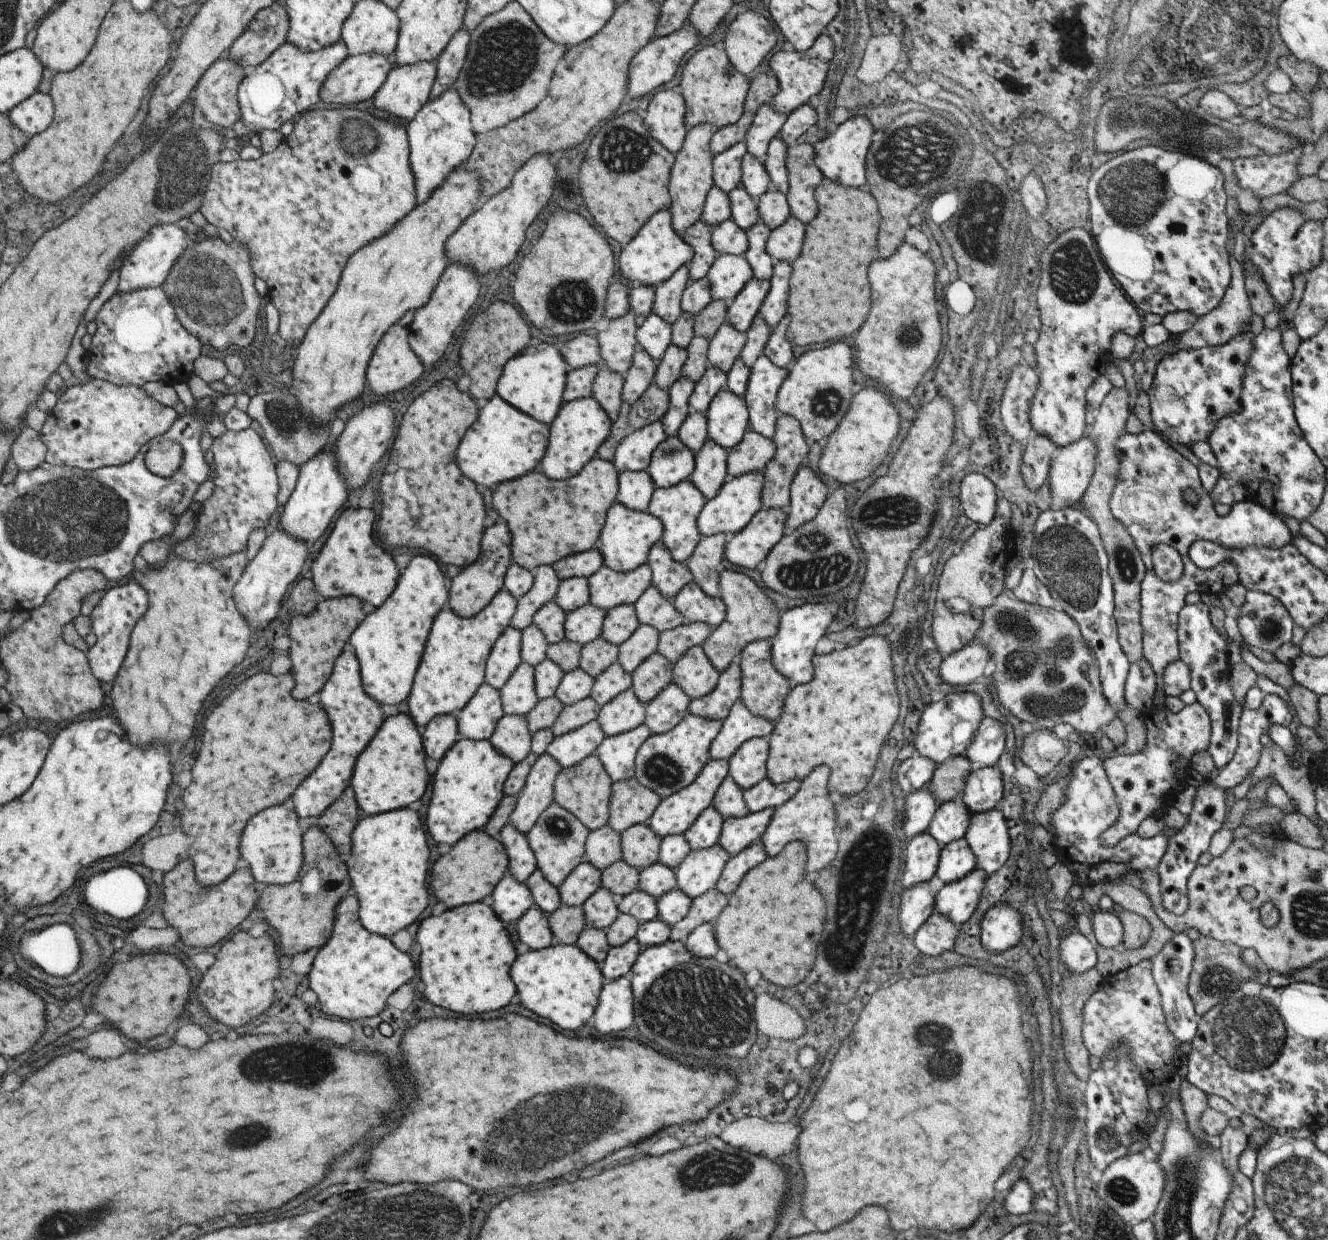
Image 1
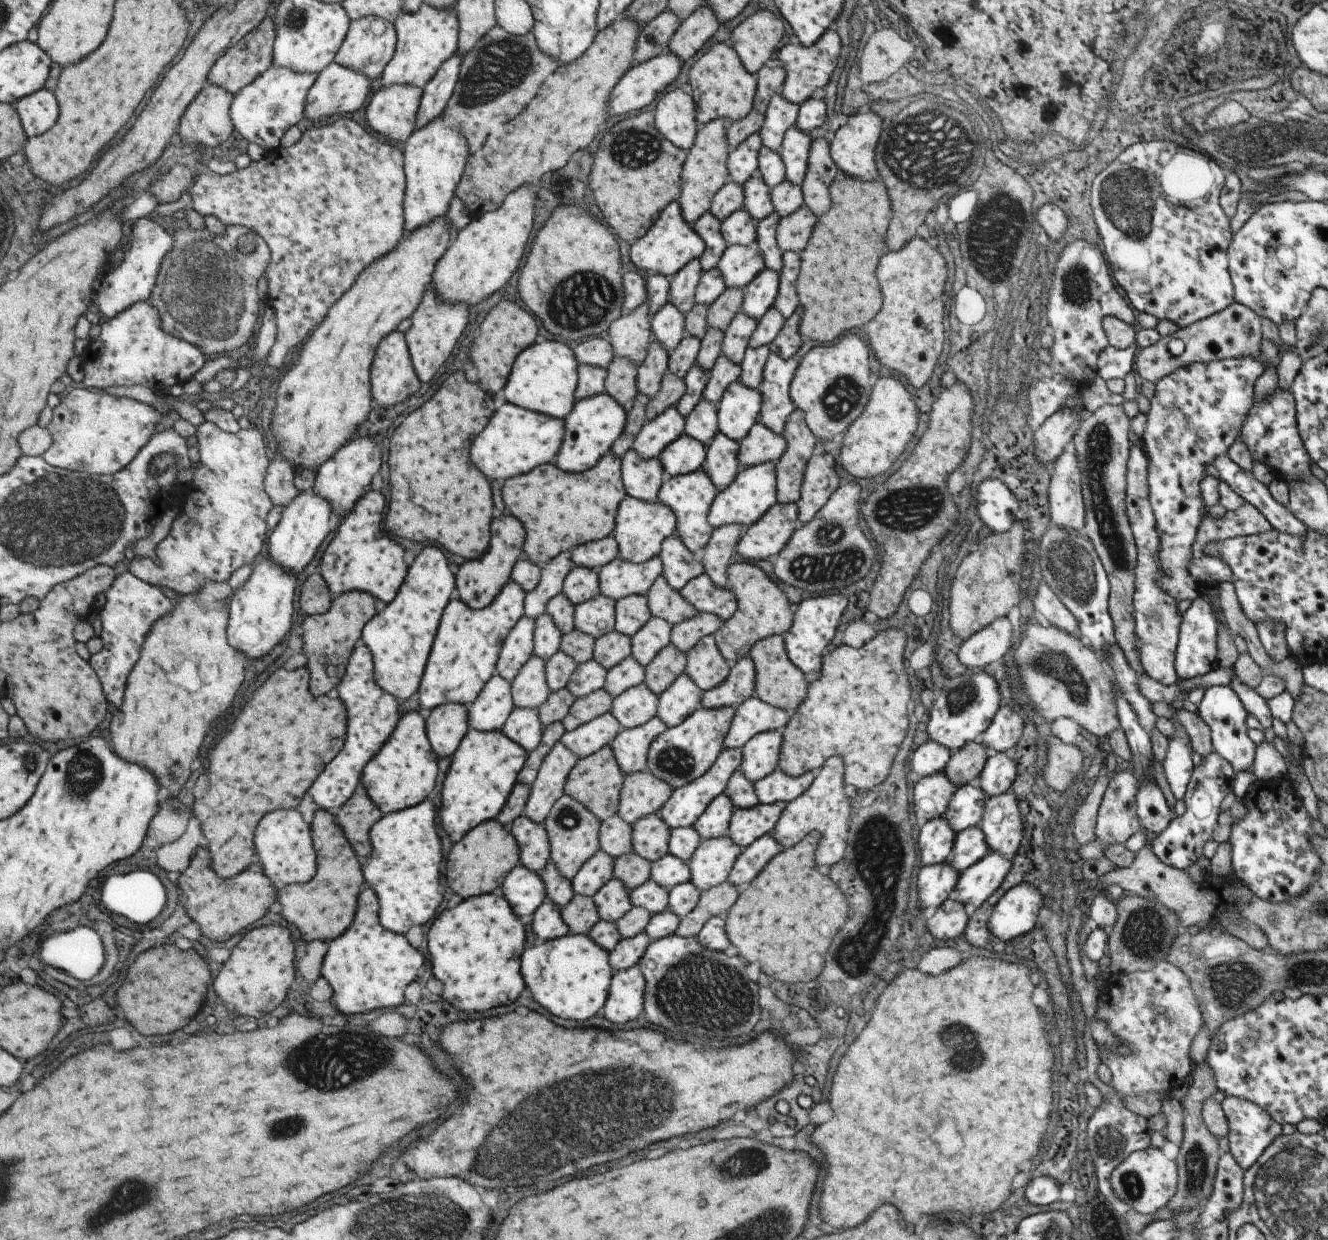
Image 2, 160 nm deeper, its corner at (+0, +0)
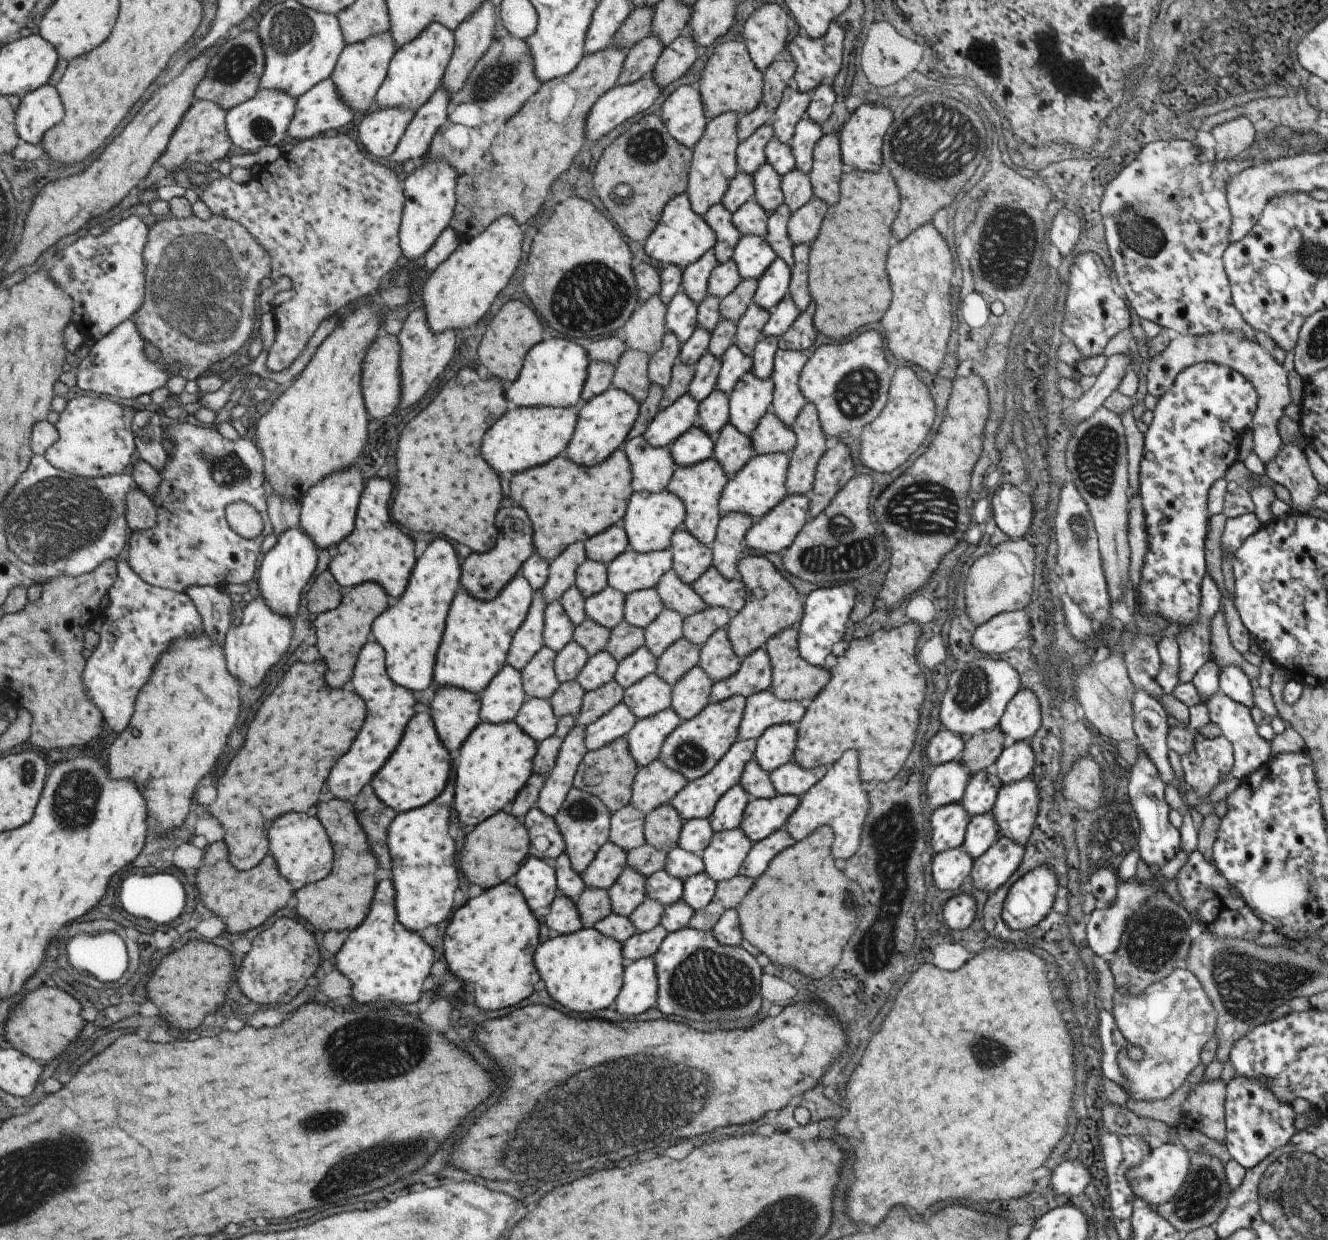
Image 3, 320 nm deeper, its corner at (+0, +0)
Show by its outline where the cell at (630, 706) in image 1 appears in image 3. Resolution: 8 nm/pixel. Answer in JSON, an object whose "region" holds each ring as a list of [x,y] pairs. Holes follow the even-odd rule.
{"region":[[[649,673],[624,688],[621,704],[636,716],[636,720],[650,717],[670,706],[671,691],[671,686],[657,673]]]}

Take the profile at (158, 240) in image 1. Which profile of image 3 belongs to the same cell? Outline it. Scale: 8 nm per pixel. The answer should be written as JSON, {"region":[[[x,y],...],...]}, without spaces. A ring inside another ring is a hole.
{"region":[[[128,215],[115,223],[98,237],[87,235],[66,247],[63,254],[51,261],[49,272],[52,279],[59,283],[73,299],[72,324],[80,331],[85,340],[93,343],[105,338],[116,326],[132,319],[144,305],[147,294],[147,258],[145,250],[152,228],[143,224],[141,216]],[[69,268],[75,277],[69,276]]]}

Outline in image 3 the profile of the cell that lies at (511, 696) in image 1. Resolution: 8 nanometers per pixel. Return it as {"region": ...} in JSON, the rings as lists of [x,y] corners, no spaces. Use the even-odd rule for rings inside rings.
{"region":[[[543,646],[535,652],[520,670],[522,687],[527,698],[549,699],[557,690],[560,682],[557,680],[553,668],[555,655],[554,650]]]}

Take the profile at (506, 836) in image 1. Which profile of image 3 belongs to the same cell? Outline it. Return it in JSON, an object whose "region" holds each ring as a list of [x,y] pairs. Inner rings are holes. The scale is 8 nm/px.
{"region":[[[533,806],[521,821],[528,834],[529,855],[552,861],[564,852],[564,840],[553,817]]]}

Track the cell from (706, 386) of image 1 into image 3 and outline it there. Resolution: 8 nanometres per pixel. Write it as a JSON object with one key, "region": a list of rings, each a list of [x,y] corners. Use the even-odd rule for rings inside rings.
{"region":[[[729,345],[727,350],[720,356],[721,366],[716,378],[715,389],[729,393],[734,384],[752,368],[751,356],[745,356],[737,345]]]}

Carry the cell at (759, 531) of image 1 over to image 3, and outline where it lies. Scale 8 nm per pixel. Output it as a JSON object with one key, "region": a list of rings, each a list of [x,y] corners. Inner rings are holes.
{"region":[[[787,495],[768,513],[765,513],[747,529],[743,546],[759,552],[783,552],[805,524],[808,510],[806,495]]]}

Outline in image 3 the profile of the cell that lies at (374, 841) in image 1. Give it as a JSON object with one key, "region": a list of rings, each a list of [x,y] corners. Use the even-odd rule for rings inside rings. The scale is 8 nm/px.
{"region":[[[455,763],[452,764],[452,771],[449,773],[448,781],[445,783],[441,794],[438,794],[431,802],[425,806],[411,809],[398,815],[389,823],[386,844],[390,854],[390,878],[394,886],[394,909],[397,920],[407,929],[416,933],[420,933],[428,926],[439,924],[447,918],[447,914],[451,914],[453,908],[453,900],[459,895],[459,880],[457,872],[459,869],[455,866],[455,847],[453,840],[447,832],[449,824],[449,812],[453,804],[454,795],[454,771]]]}

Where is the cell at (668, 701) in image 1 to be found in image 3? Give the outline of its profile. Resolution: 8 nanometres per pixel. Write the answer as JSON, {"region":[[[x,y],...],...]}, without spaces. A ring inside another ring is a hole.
{"region":[[[695,665],[671,685],[669,707],[682,721],[693,718],[708,702],[711,702],[711,687],[712,682],[707,673]]]}

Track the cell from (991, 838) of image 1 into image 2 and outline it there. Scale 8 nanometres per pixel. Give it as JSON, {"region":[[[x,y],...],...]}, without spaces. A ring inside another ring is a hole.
{"region":[[[1013,788],[987,798],[977,825],[984,834],[989,851],[998,852],[1007,860],[1015,856],[1023,832],[1021,817]]]}

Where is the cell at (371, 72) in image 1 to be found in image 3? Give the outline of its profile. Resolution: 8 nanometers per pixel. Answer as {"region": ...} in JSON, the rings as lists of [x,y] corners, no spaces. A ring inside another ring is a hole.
{"region":[[[327,78],[298,98],[288,134],[299,141],[312,139],[331,128],[349,124],[352,115],[353,112],[338,97],[332,81]]]}

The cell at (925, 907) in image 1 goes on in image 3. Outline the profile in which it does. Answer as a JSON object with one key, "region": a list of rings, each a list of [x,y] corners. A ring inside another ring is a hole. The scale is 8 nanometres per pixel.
{"region":[[[959,847],[935,853],[931,863],[931,876],[940,890],[955,890],[970,874],[973,860],[966,850]]]}

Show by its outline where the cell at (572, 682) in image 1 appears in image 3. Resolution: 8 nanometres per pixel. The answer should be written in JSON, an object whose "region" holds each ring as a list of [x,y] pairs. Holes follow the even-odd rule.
{"region":[[[605,649],[587,659],[575,680],[584,691],[590,691],[614,678],[618,662]]]}

